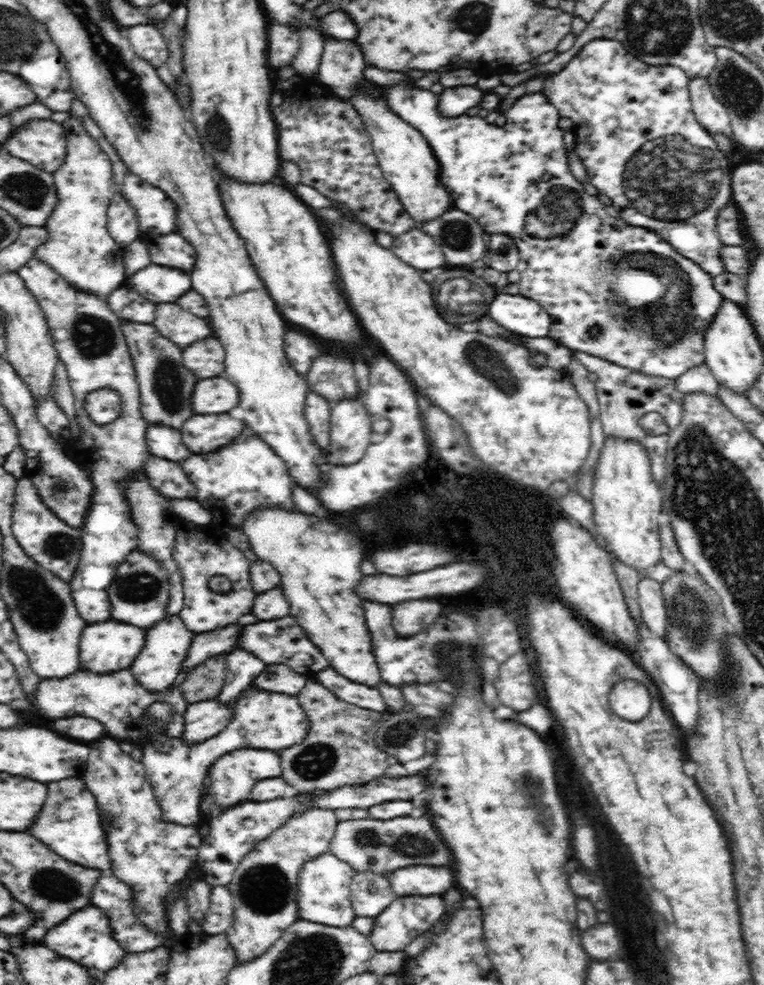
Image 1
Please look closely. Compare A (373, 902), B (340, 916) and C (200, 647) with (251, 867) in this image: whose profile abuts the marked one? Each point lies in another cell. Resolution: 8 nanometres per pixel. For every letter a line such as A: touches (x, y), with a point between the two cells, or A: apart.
A: apart
B: touches (297, 880)
C: apart

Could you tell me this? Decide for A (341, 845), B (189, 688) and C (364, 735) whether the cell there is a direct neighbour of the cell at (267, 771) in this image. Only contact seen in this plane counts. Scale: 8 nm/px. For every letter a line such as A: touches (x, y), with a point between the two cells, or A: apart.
A: apart
B: apart
C: touches (280, 763)

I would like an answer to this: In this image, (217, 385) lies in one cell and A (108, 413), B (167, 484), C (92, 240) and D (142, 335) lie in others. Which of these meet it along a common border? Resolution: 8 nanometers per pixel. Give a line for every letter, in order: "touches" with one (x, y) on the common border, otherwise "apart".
A: apart
B: apart
C: apart
D: touches (190, 397)

